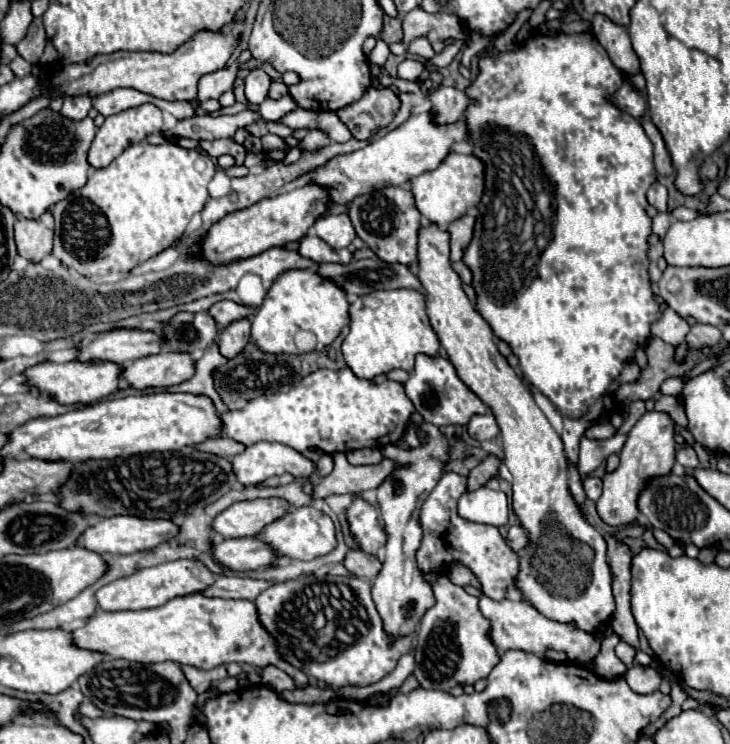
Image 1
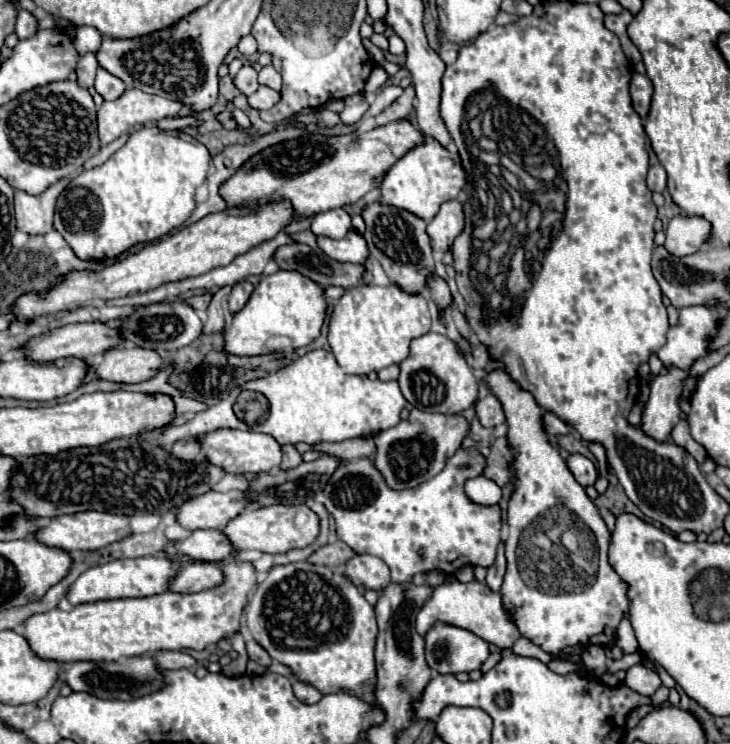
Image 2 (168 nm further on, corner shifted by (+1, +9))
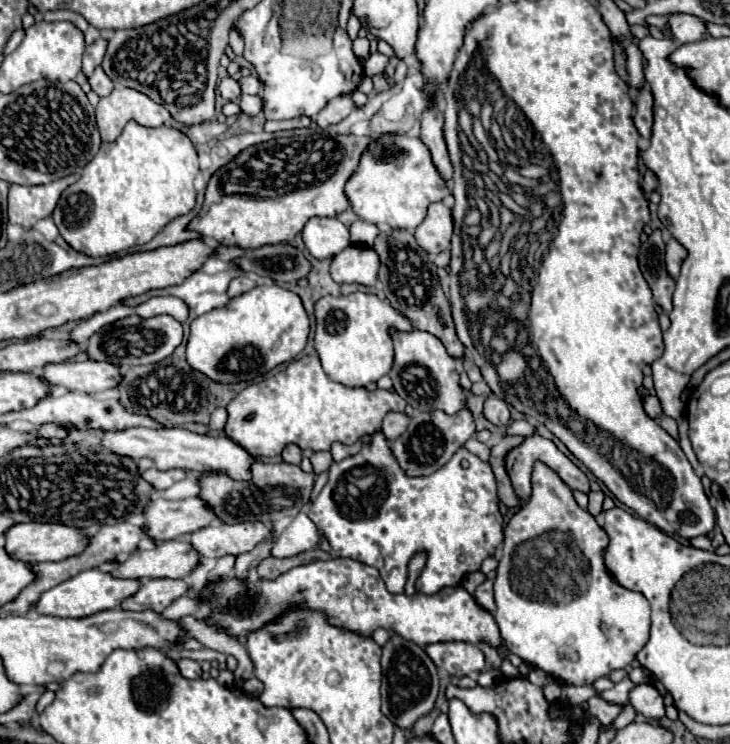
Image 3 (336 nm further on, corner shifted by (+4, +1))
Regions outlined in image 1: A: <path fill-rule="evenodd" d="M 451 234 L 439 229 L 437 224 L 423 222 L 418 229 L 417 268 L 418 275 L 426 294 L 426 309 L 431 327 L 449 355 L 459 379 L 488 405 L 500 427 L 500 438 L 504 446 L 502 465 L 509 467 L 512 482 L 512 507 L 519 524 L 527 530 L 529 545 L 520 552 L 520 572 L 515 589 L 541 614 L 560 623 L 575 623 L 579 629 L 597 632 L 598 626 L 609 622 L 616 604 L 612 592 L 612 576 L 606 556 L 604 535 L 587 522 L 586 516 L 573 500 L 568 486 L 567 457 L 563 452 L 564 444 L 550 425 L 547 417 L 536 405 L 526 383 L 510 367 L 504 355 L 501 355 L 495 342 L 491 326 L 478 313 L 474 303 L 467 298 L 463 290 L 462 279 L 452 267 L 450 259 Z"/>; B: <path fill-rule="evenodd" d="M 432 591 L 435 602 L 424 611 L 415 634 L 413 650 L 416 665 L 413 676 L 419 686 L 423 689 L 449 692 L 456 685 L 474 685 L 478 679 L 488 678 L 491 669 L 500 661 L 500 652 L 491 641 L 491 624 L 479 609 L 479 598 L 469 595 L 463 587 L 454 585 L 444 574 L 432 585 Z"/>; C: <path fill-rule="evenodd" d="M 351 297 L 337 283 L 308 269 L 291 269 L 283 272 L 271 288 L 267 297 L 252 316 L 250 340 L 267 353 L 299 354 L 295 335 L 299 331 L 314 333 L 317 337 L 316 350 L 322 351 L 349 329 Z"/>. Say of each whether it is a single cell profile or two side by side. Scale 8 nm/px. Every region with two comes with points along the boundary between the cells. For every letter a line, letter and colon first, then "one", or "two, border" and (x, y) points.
A: one
B: one
C: one

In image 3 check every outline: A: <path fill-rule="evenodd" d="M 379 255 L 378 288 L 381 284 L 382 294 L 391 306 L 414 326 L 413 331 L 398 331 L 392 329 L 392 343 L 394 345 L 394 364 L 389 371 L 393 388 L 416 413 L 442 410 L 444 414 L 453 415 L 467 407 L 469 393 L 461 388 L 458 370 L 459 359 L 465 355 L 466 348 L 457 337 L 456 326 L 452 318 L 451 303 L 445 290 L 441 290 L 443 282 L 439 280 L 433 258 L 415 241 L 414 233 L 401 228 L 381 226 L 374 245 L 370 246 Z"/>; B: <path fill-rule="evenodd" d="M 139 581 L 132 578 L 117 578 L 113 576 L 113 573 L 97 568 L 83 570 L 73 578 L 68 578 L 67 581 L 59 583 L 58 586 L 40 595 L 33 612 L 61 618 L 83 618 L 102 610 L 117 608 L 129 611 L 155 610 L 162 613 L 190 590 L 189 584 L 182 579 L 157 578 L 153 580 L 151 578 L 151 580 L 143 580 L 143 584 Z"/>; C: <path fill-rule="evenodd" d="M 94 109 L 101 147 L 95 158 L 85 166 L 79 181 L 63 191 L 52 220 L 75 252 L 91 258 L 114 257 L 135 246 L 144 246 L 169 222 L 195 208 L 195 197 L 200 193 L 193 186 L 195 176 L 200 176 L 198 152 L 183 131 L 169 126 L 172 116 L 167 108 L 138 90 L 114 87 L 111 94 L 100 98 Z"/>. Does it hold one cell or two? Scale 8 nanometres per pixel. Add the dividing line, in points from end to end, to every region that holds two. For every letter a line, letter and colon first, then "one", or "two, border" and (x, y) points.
A: two, border (414, 329), (432, 333), (444, 348), (458, 360)
B: two, border (141, 584), (134, 594), (131, 594), (119, 605), (120, 607)
C: two, border (168, 124), (147, 127), (134, 120), (130, 120), (113, 141), (102, 143)

